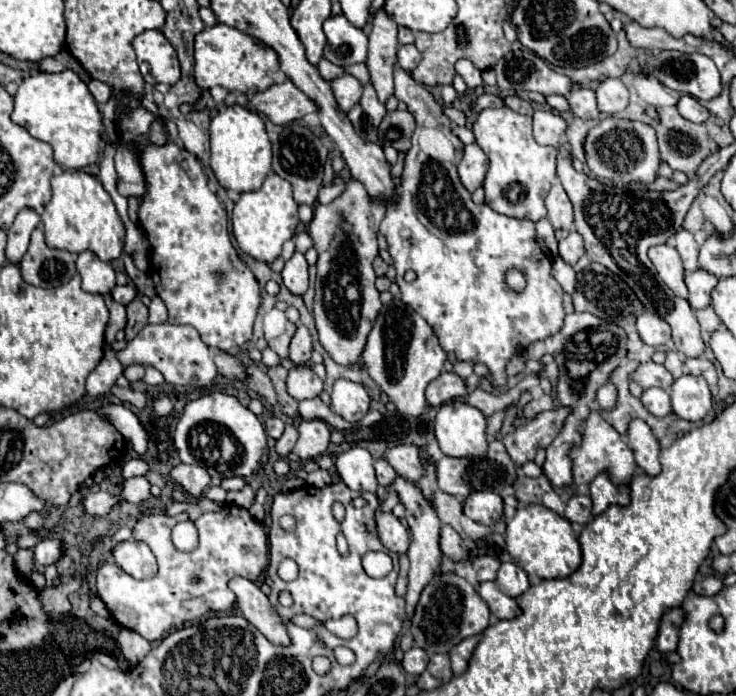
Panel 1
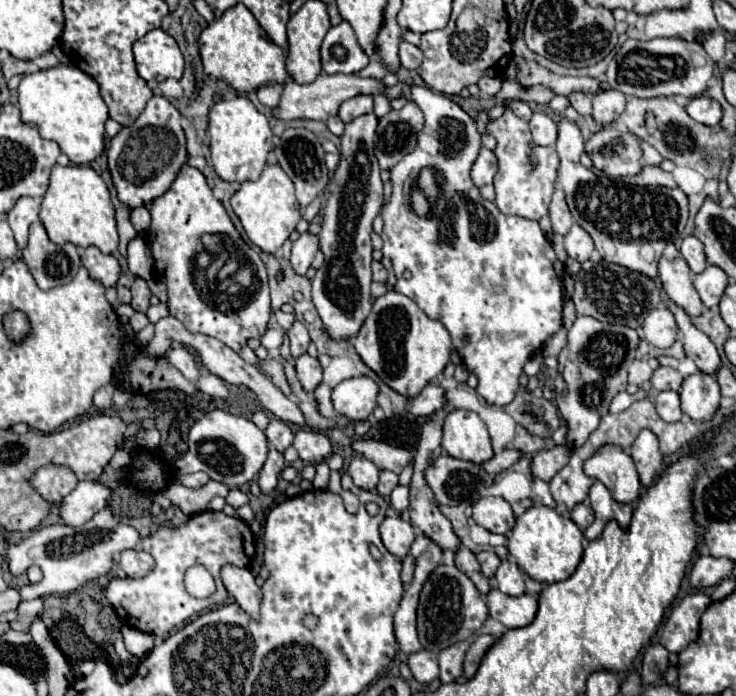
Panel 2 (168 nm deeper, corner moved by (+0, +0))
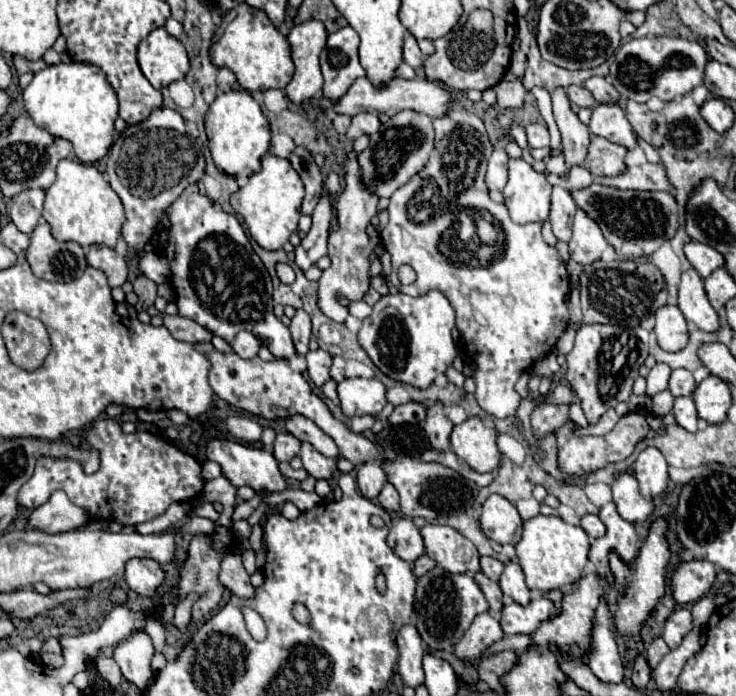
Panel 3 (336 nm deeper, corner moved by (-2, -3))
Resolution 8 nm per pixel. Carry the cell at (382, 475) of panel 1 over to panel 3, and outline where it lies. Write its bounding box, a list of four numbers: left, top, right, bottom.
[378,483,400,513]

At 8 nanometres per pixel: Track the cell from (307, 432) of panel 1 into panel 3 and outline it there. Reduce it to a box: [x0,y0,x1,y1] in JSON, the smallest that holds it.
[298,443,336,481]

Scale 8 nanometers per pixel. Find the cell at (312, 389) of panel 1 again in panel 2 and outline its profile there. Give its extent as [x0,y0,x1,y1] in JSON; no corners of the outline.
[296,354,322,392]

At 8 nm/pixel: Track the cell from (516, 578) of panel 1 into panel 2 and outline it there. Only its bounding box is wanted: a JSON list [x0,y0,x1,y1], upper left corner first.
[496,560,526,596]

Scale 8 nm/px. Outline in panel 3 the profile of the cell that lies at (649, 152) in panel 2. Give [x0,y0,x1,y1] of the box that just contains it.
[588,103,636,149]

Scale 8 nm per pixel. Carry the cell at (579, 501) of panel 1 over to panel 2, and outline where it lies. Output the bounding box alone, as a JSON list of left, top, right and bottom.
[570,502,594,530]

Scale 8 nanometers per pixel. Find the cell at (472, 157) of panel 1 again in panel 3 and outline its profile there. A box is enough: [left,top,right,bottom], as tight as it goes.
[486,149,508,189]

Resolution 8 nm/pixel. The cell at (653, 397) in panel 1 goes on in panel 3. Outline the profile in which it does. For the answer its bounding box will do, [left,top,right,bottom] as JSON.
[674,397,698,433]

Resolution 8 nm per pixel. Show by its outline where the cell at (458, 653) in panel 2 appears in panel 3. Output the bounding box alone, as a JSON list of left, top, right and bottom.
[456,613,502,661]

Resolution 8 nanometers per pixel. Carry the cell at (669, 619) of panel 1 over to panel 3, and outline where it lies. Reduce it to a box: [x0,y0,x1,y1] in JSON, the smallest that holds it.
[664,607,694,649]

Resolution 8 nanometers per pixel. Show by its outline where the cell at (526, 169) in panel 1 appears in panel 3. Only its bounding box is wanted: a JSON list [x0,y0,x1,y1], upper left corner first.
[504,159,552,223]

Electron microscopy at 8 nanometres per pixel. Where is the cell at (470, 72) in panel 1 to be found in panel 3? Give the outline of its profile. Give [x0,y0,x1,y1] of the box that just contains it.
[494,81,526,109]

